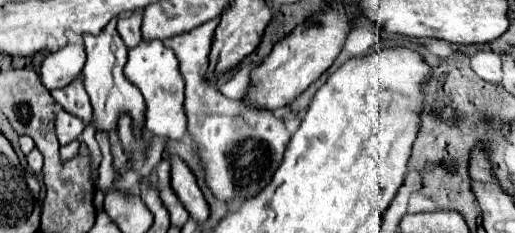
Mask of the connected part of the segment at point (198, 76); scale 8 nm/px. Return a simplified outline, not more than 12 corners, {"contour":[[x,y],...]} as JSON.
{"contour":[[217,21],[163,39],[217,199],[257,195],[291,133],[207,75]]}

